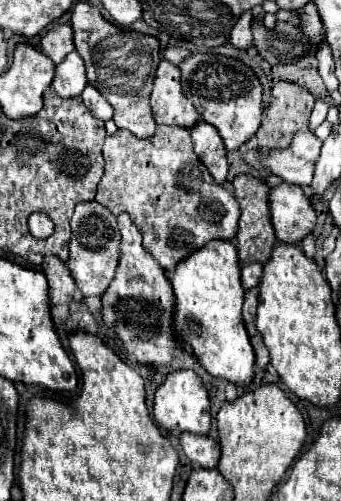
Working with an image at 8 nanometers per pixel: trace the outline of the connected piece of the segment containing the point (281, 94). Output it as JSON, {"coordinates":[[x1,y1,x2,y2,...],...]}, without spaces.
{"coordinates":[[277,81,271,89,271,105,269,105,269,109,265,109,261,129,255,135,257,145,261,149,285,149,287,145,291,145,293,135,299,129,309,131,309,115,313,111,315,101,317,101,317,97,307,87,297,85,293,81]]}

